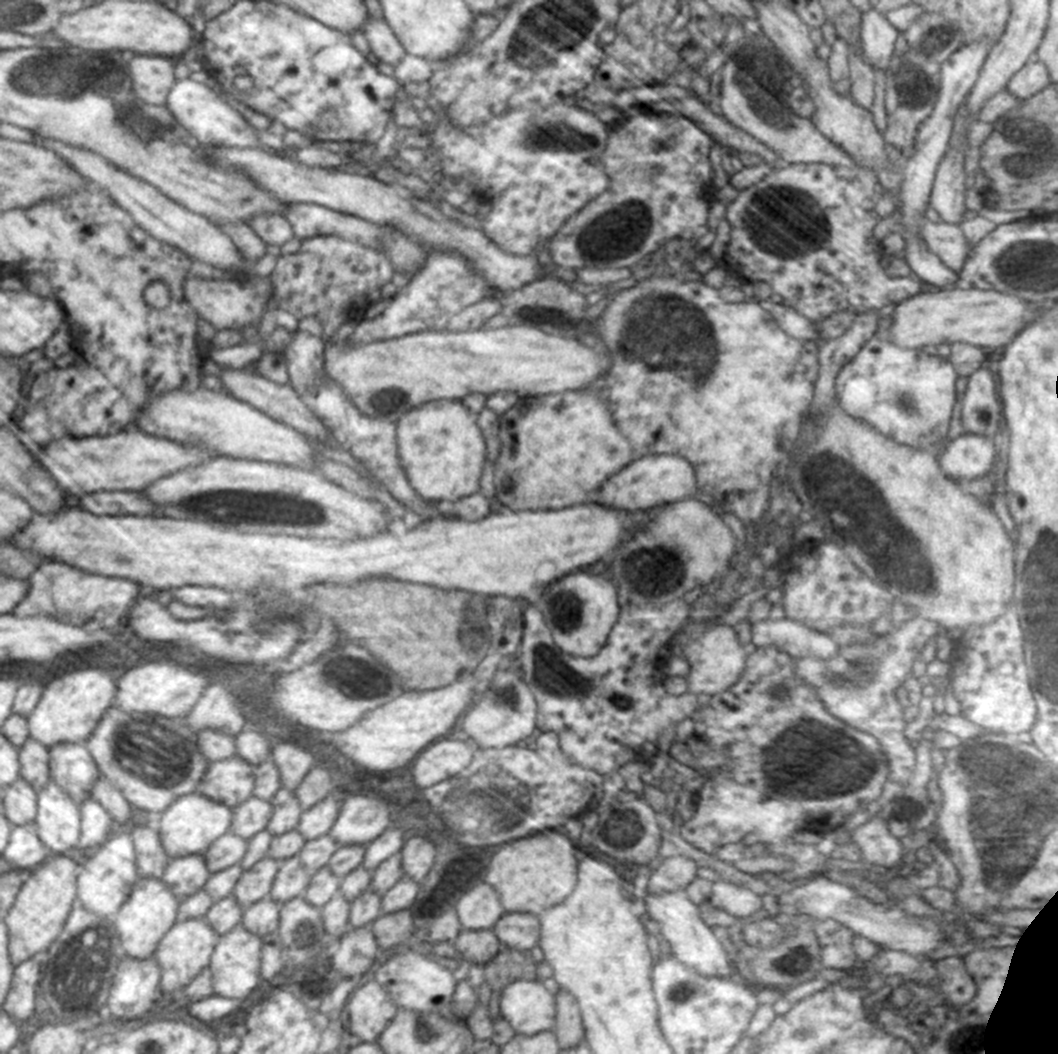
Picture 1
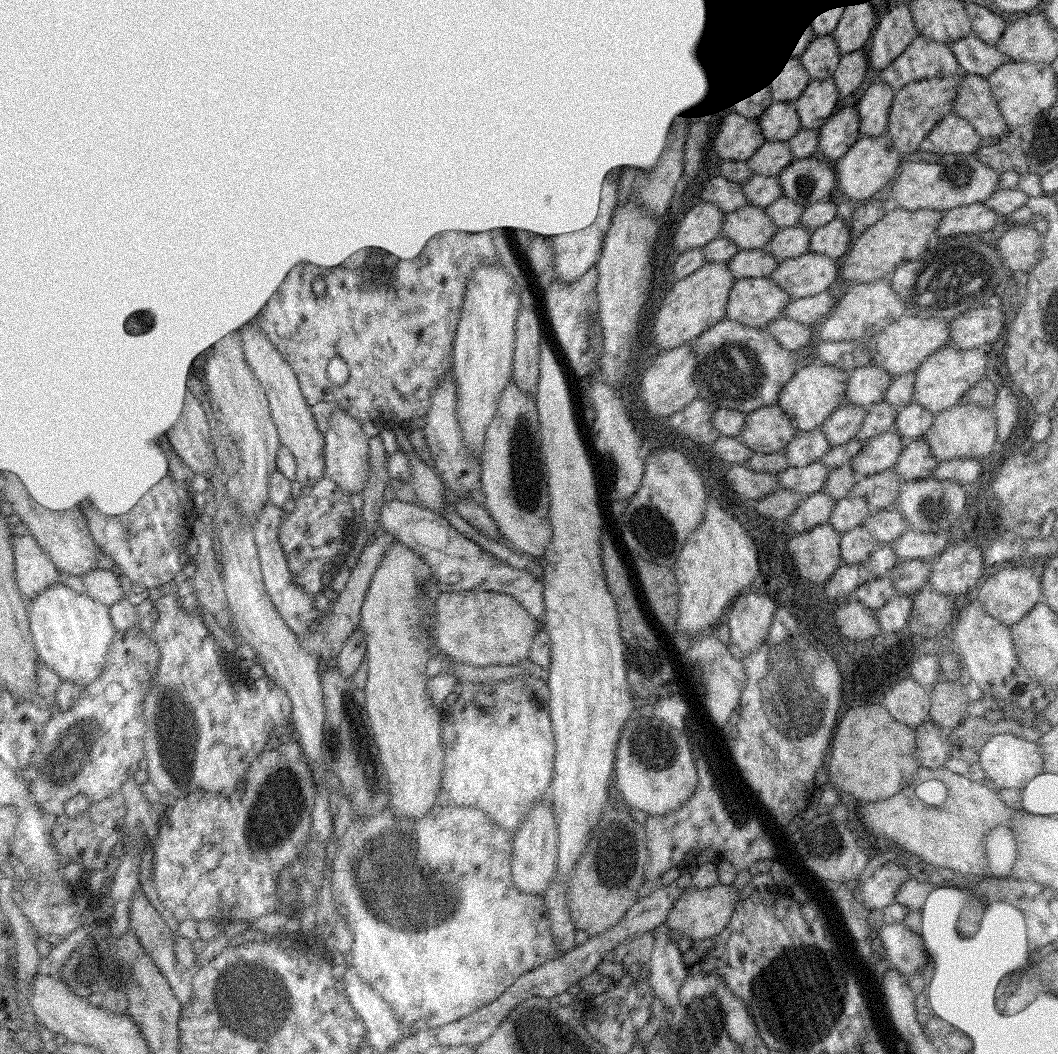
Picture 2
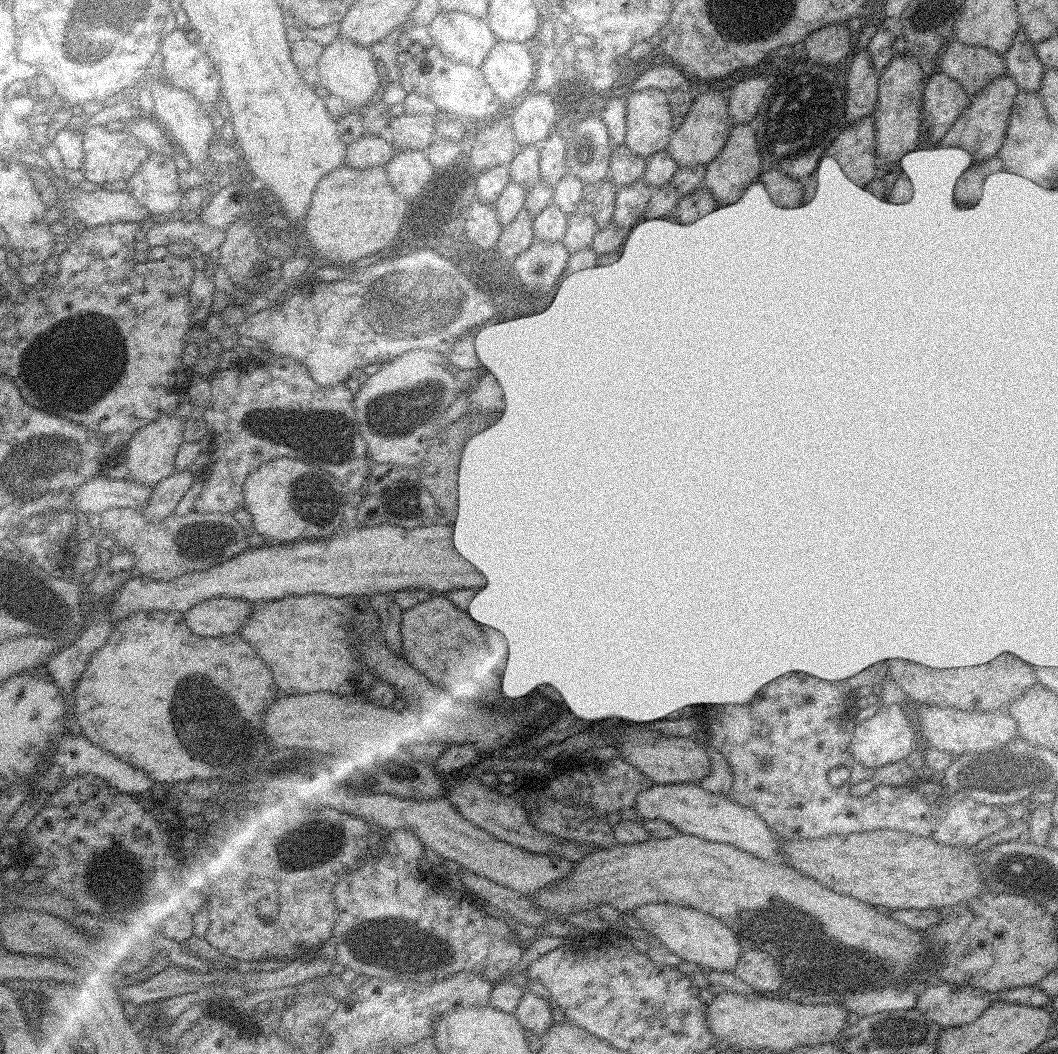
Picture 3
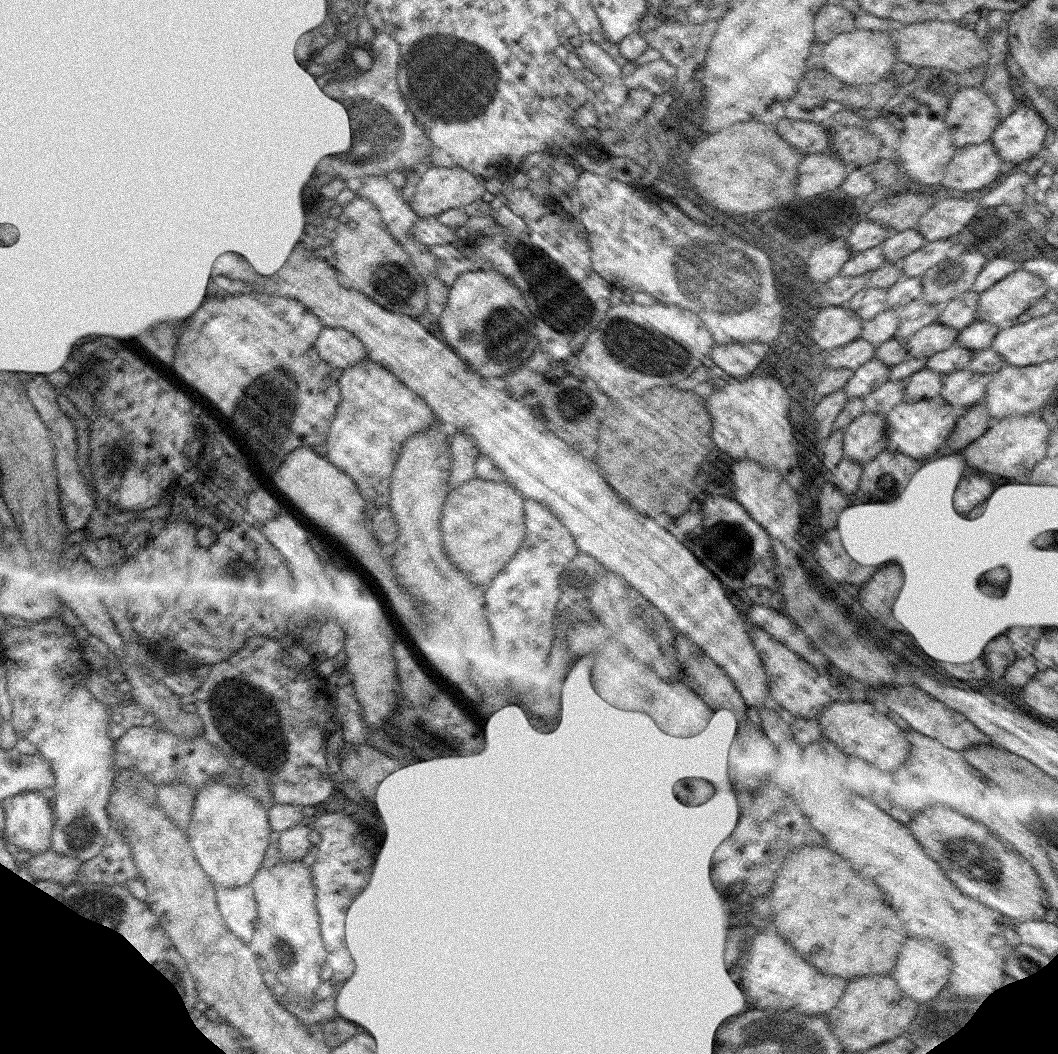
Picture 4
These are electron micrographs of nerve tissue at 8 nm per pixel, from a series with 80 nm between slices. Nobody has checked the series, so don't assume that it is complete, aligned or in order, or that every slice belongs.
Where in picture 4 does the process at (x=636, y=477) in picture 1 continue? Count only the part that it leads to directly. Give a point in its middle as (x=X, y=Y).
(x=340, y=349)

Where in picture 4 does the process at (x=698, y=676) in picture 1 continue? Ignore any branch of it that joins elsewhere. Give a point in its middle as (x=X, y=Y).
(x=434, y=191)

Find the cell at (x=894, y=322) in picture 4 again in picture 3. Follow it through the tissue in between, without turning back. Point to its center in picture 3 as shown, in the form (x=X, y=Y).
(x=580, y=228)

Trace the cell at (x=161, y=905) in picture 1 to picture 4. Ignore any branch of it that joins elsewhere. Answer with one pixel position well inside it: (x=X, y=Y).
(x=1009, y=391)

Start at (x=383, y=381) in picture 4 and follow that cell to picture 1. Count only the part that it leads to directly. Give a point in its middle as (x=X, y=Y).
(x=561, y=449)

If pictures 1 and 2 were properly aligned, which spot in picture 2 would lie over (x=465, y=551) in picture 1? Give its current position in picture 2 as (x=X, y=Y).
(x=580, y=631)

